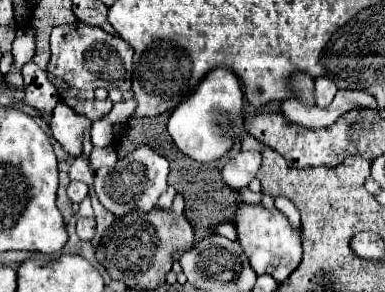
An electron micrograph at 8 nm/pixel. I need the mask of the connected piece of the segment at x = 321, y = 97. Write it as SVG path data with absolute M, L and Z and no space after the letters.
M316 78L316 84L314 84L316 106L320 106L320 108L330 106L330 102L336 96L336 92L338 92L338 88L336 88L336 84L330 78Z

